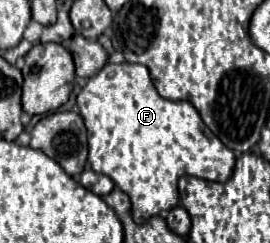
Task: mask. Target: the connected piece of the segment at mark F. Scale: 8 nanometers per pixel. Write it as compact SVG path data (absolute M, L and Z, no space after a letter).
M105 64L87 80L77 96L79 112L89 136L89 164L95 172L107 174L129 198L135 222L147 222L163 210L171 210L179 202L177 182L181 176L197 176L203 180L227 182L235 168L235 154L203 124L191 102L173 102L159 96L149 70L143 64Z

